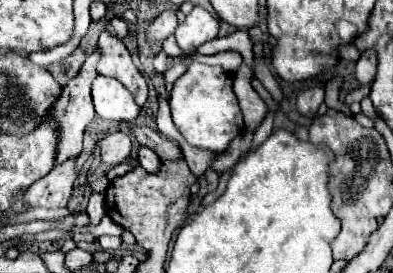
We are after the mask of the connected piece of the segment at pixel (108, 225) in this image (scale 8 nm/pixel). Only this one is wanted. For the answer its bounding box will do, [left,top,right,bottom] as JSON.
[72,215,124,239]

